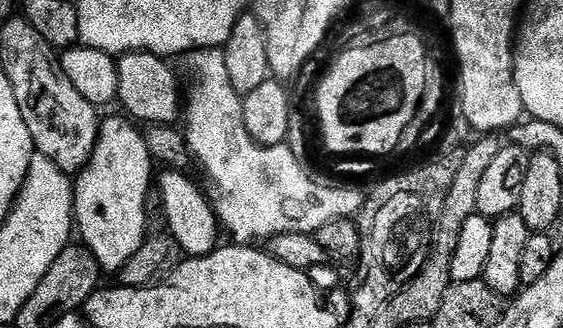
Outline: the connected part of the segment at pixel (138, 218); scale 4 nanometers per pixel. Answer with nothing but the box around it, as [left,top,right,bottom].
[74,117,156,272]

